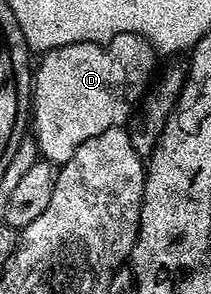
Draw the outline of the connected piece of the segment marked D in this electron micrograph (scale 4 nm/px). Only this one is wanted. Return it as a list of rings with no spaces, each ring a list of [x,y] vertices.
[[[120,32],[113,40],[104,43],[89,42],[86,44],[67,44],[61,48],[51,48],[49,52],[43,53],[43,55],[39,57],[40,65],[35,65],[34,68],[32,98],[30,101],[30,132],[35,139],[37,153],[39,153],[47,163],[53,166],[59,166],[65,164],[70,158],[74,158],[78,146],[82,146],[82,142],[86,142],[86,138],[94,138],[94,134],[102,134],[102,130],[125,127],[134,115],[132,104],[139,105],[149,91],[150,85],[153,83],[154,73],[157,71],[156,59],[158,59],[158,53],[156,49],[153,48],[152,43],[144,39],[143,36],[139,36],[133,32]]]

